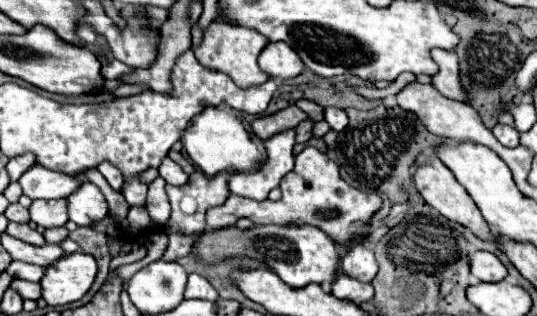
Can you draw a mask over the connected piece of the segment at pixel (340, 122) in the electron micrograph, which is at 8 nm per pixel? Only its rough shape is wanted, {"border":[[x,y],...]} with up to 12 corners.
{"border":[[336,106],[324,108],[324,120],[334,132],[348,124],[346,112]]}

